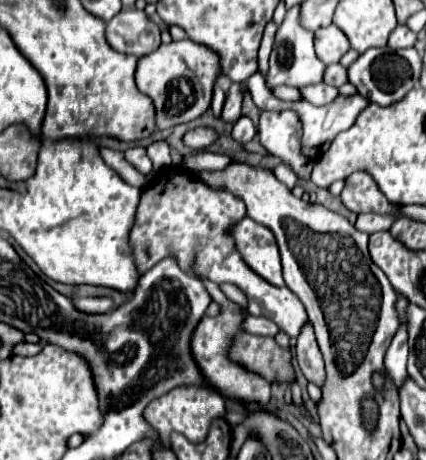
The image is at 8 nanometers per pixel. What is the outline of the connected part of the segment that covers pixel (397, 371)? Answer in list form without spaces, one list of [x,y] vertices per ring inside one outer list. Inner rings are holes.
[[[397,293],[397,301],[395,301],[395,311],[399,315],[399,329],[387,349],[385,355],[385,373],[393,379],[393,383],[399,387],[403,383],[403,377],[407,377],[407,307],[409,301],[401,297],[401,293]]]

